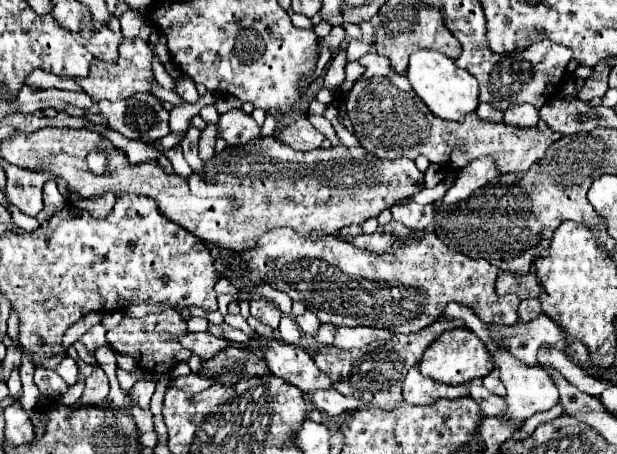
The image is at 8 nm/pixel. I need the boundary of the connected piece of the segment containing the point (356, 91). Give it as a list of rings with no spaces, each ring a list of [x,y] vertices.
[[[370,52],[358,62],[366,68],[366,72],[356,80],[346,98],[346,112],[360,146],[368,154],[380,156],[382,160],[398,156],[416,160],[418,156],[426,156],[430,158],[430,164],[446,166],[446,170],[460,170],[480,156],[490,156],[500,174],[508,174],[528,170],[560,138],[560,134],[550,128],[544,132],[538,128],[520,130],[506,124],[484,122],[476,114],[468,114],[466,122],[448,122],[436,118],[422,98],[412,90],[408,76],[396,74],[392,66],[388,66],[388,58]]]

